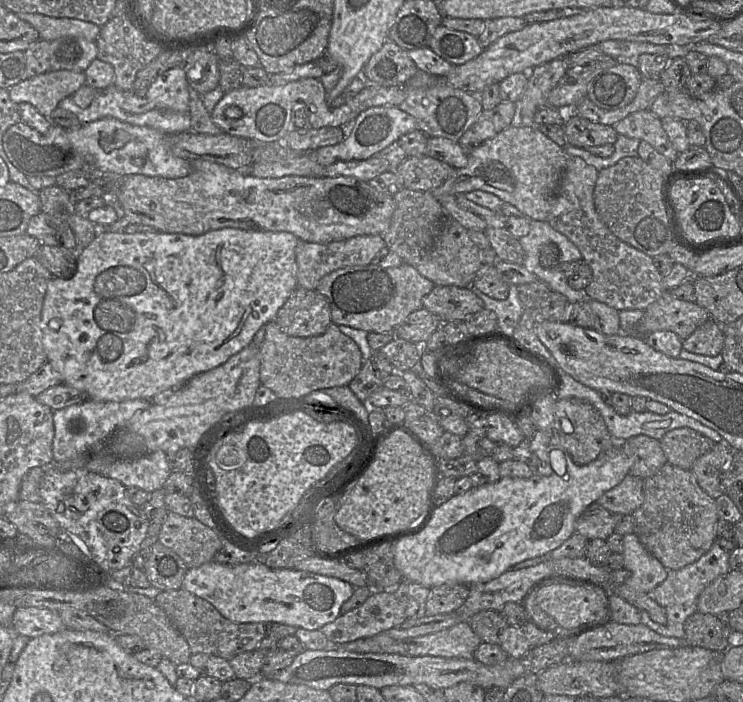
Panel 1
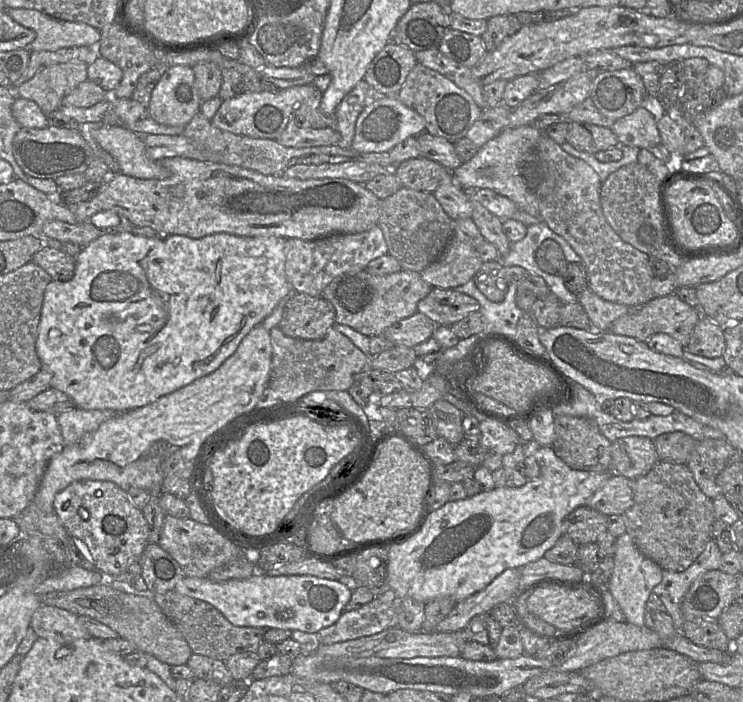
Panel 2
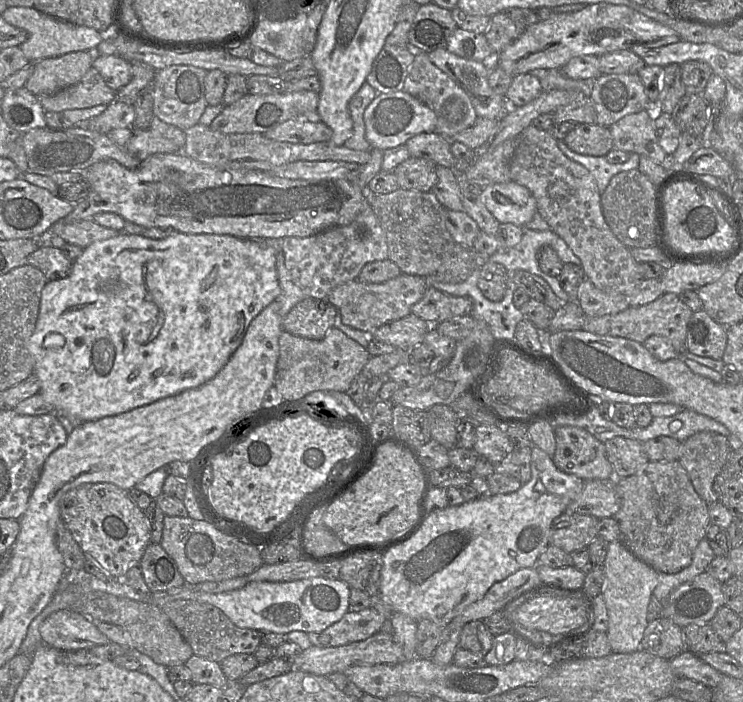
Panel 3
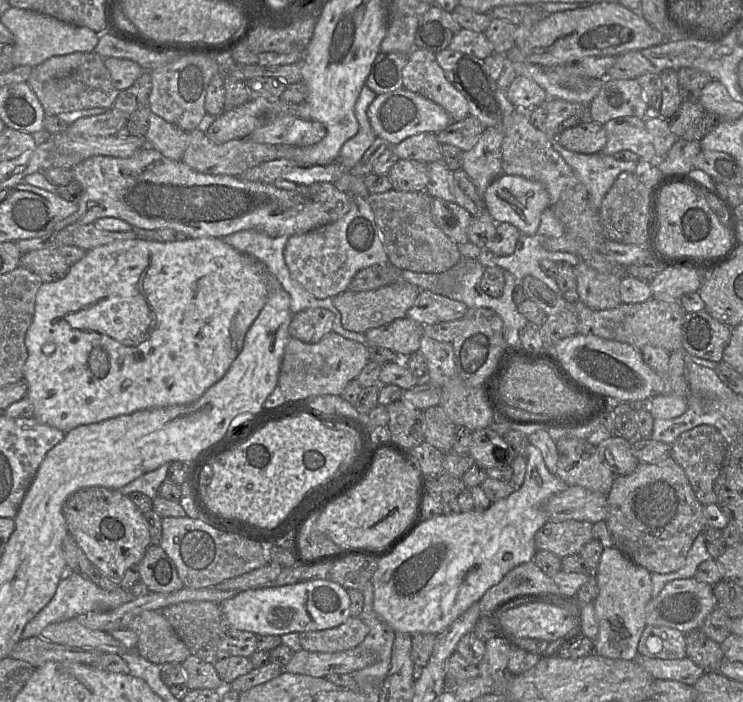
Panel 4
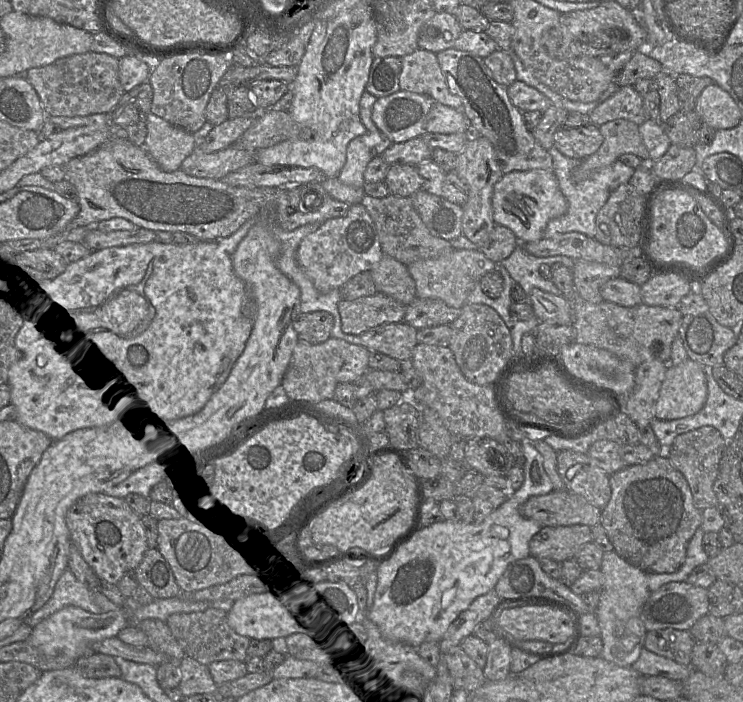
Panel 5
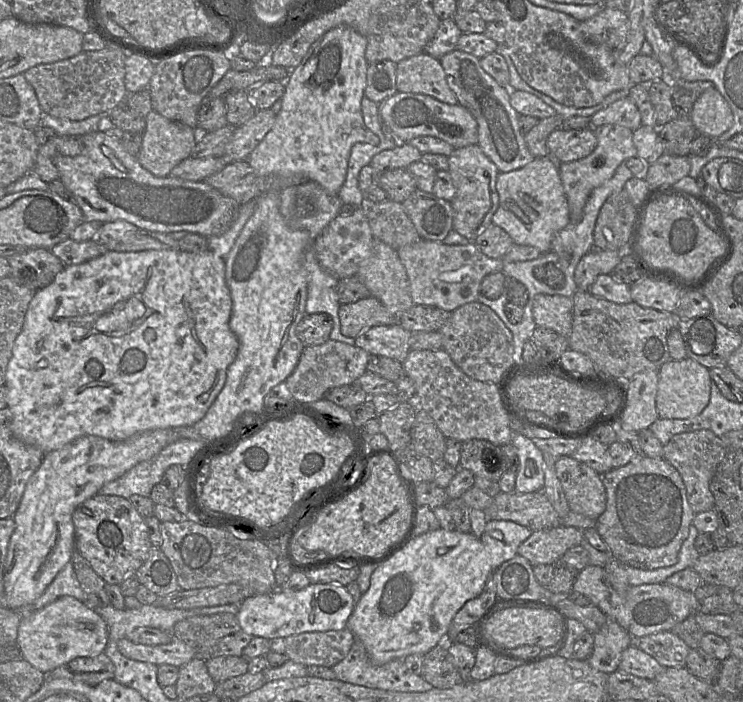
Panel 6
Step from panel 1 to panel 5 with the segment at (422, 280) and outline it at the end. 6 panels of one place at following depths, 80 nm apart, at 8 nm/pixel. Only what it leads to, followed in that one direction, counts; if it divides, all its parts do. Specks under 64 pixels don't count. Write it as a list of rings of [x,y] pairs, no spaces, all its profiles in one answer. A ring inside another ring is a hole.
[[[383,293],[338,303],[341,328],[345,334],[360,336],[382,324],[404,321],[405,305]]]

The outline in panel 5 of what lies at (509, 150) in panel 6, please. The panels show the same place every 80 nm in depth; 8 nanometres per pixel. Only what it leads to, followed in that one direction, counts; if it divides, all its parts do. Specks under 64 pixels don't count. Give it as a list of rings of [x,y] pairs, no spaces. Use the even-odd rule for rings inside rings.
[[[455,48],[441,51],[436,56],[449,90],[462,101],[462,111],[470,123],[470,134],[472,136],[483,136],[491,142],[503,174],[533,169],[553,170],[552,157],[548,150],[536,141],[532,132],[526,126],[523,112],[515,107],[508,98],[507,87],[498,84],[493,79],[490,70],[484,65],[483,58]]]

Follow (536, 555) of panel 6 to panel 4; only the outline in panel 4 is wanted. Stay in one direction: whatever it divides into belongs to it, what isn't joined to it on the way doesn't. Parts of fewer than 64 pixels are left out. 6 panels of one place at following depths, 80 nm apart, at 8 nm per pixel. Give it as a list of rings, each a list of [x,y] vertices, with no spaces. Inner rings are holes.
[[[548,521],[534,536],[537,551],[549,551],[560,558],[578,554],[593,539],[593,524],[585,521]]]

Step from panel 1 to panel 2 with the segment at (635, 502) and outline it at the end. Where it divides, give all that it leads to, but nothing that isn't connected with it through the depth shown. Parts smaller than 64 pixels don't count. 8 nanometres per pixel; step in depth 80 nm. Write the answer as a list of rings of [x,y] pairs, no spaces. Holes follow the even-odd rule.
[[[611,474],[584,506],[611,516],[625,514],[633,503],[631,480],[618,474]]]

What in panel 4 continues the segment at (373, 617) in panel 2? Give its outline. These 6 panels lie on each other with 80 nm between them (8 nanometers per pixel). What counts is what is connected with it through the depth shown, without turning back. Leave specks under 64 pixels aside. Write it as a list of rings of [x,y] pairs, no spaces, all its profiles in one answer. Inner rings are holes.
[[[350,616],[342,625],[321,631],[299,633],[303,650],[335,653],[359,646],[369,633],[369,627],[359,618]]]

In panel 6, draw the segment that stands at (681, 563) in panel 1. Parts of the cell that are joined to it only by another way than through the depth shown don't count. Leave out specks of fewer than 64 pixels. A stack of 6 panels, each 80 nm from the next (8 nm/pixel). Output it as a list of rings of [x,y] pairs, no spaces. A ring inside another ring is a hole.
[[[637,455],[626,465],[613,468],[601,476],[606,490],[606,508],[596,520],[595,528],[608,545],[612,557],[638,569],[654,570],[673,566],[696,515],[687,500],[686,487],[679,472],[663,457]]]

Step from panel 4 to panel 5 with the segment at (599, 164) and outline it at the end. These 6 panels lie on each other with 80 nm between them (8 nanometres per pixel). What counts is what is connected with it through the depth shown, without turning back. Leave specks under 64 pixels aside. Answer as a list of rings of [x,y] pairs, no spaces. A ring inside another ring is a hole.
[[[555,146],[548,150],[552,157],[553,171],[558,180],[559,187],[568,203],[567,212],[548,222],[544,231],[544,238],[569,232],[578,232],[590,238],[595,236],[595,223],[599,210],[605,204],[612,191],[621,184],[628,183],[635,169],[617,160],[611,165],[594,172],[588,179],[576,183],[572,179],[573,169],[579,165],[579,159],[569,158],[560,153]]]

